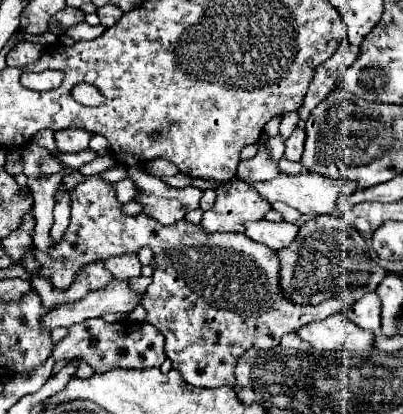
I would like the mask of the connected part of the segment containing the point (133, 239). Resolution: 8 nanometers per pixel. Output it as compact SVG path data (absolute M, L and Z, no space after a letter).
M97 175L87 177L81 185L70 191L71 217L69 227L59 243L53 243L49 253L43 253L41 259L35 259L33 253L25 253L19 261L33 277L49 279L55 289L67 291L77 279L81 269L95 261L105 261L121 253L133 253L141 247L153 251L155 270L149 289L143 295L143 307L147 309L147 323L155 325L165 337L165 355L173 361L189 385L195 387L221 387L235 385L235 365L249 347L273 349L279 345L279 339L285 333L299 331L303 325L321 321L337 311L343 311L353 303L351 295L339 295L327 299L319 305L293 305L279 293L279 259L269 247L251 241L243 233L207 233L199 225L187 221L177 221L175 225L159 225L147 215L123 215L121 203L117 201L113 187L99 179Z

